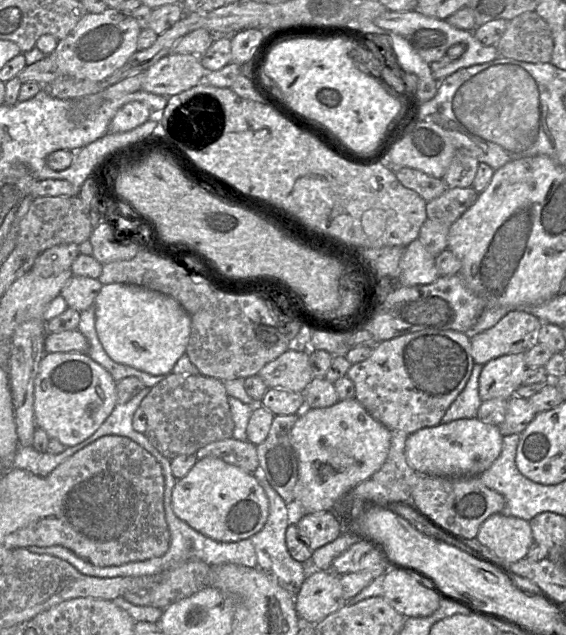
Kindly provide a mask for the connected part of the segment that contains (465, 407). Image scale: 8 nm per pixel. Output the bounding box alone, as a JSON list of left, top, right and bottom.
[441,364,483,423]

